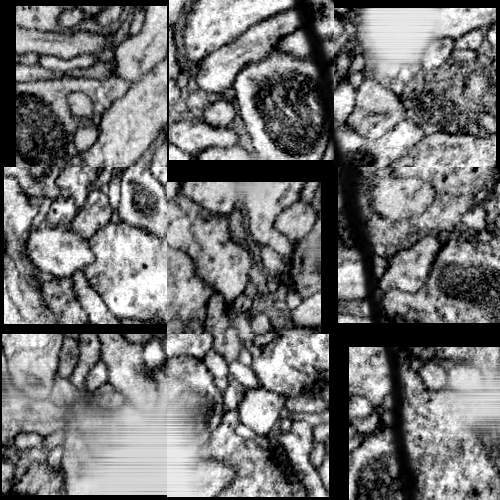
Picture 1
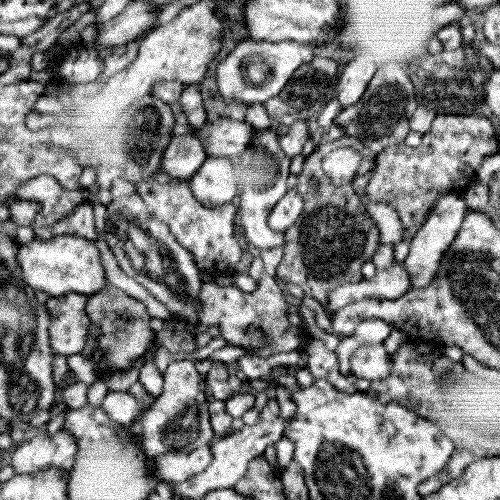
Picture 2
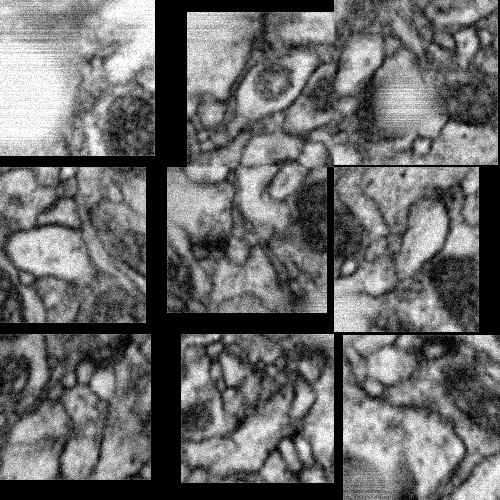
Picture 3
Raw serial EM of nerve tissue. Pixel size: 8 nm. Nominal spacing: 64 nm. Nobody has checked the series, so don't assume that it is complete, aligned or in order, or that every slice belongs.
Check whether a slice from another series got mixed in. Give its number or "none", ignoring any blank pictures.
none

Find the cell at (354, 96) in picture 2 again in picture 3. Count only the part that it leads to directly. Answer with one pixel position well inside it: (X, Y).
(362, 54)

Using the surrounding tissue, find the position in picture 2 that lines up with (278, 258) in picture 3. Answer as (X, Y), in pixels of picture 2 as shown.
(287, 287)

